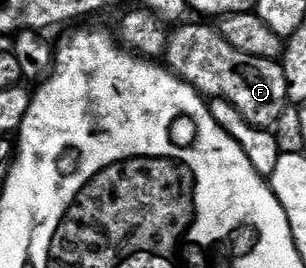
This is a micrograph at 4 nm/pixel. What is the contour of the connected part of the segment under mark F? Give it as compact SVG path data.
M179 25L170 43L166 46L165 65L183 78L189 86L195 86L198 93L207 99L223 98L233 104L254 126L273 127L273 122L288 106L286 77L281 65L273 58L248 56L224 40L224 36L213 25Z

